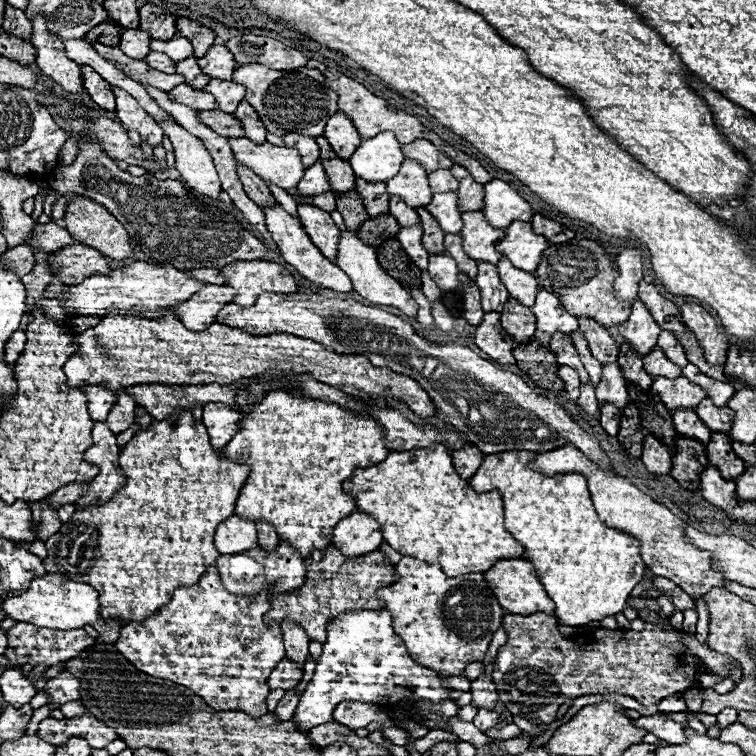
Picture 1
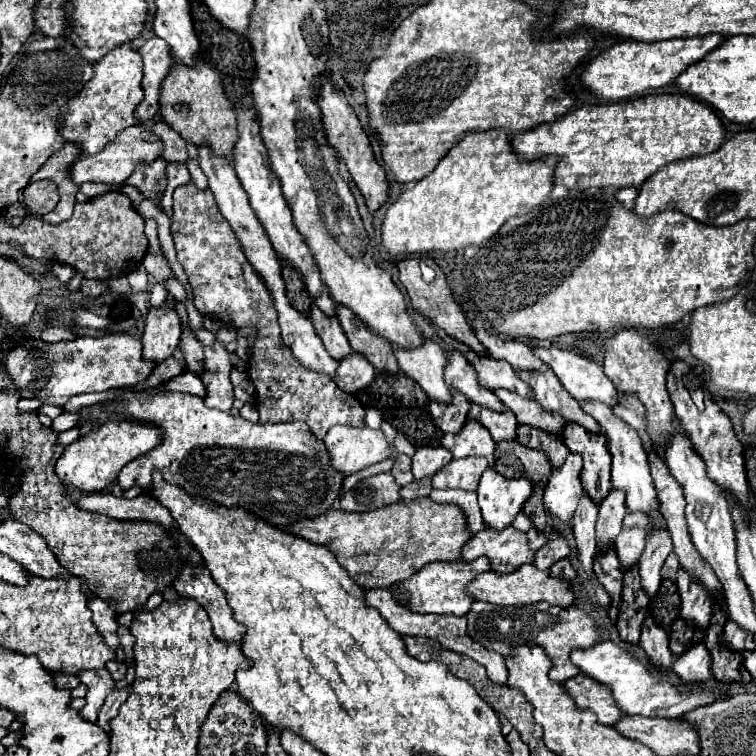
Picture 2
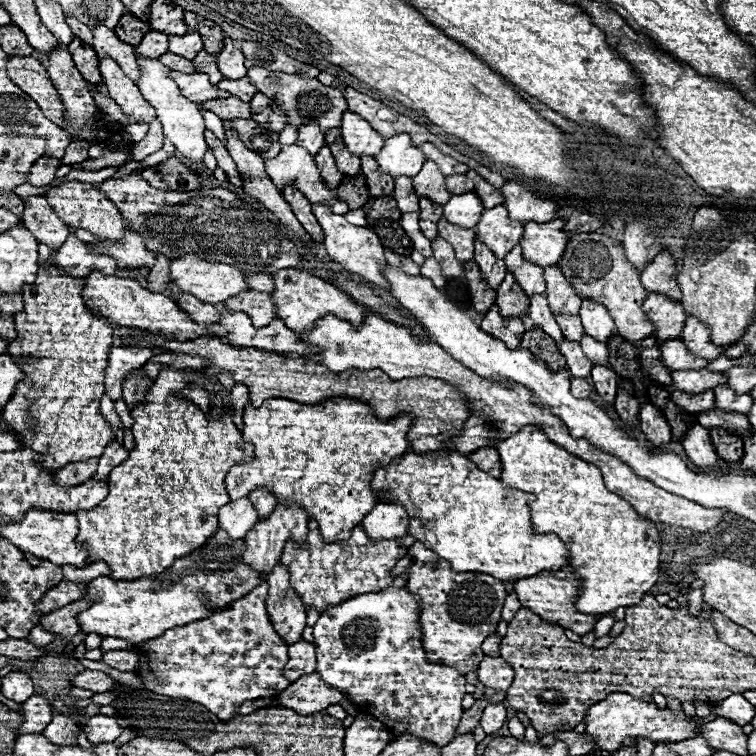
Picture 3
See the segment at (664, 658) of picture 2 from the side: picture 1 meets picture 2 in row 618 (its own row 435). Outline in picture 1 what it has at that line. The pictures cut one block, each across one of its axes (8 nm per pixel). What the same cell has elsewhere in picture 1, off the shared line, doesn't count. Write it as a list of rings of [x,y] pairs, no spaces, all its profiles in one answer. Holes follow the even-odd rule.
[[[652,434],[644,438],[644,448],[642,448],[642,462],[646,464],[648,472],[652,474],[668,474],[672,468],[672,454],[670,450]]]

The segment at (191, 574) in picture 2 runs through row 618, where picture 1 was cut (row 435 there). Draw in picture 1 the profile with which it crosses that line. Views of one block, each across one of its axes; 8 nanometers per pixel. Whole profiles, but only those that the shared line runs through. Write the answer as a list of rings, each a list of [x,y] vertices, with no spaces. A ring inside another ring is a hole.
[[[216,402],[204,404],[202,422],[208,428],[214,448],[224,448],[224,444],[228,444],[240,432],[238,426],[242,416],[244,416],[242,412],[236,412],[226,404],[216,404]]]

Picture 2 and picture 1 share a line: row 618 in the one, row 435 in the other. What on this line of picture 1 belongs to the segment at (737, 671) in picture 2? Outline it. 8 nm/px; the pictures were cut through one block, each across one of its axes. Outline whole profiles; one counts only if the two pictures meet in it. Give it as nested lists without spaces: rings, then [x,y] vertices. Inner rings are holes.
[[[716,432],[712,434],[710,442],[706,444],[706,452],[708,452],[708,460],[712,466],[716,466],[720,470],[720,474],[724,478],[736,478],[744,472],[744,462],[736,456],[736,452],[732,452],[732,444],[728,434]]]

